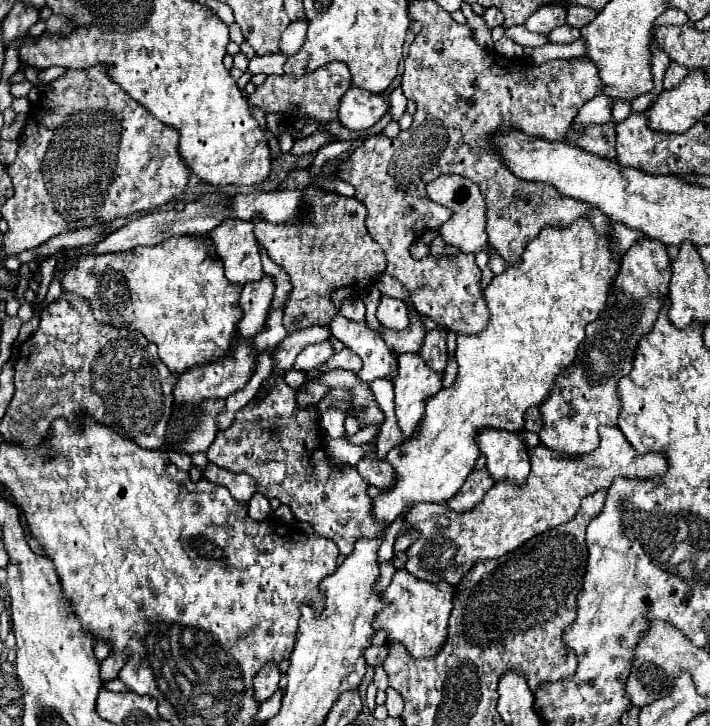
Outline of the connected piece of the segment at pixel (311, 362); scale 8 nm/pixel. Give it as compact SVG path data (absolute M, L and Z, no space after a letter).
M330 341L316 343L316 345L302 349L302 353L296 357L294 367L302 369L302 371L312 371L312 369L324 365L332 355L334 355L334 347L332 347Z

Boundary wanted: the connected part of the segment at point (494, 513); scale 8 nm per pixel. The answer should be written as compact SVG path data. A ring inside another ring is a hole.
M600 427L600 447L590 455L558 455L558 451L542 447L542 443L528 449L528 455L532 471L526 483L515 486L507 481L496 482L472 511L456 513L446 504L417 503L408 515L408 523L420 531L420 537L406 551L406 569L424 581L438 583L444 579L456 585L478 559L502 557L530 537L572 521L580 507L580 499L598 489L608 489L614 479L650 479L668 471L664 455L646 453L638 457L620 427Z

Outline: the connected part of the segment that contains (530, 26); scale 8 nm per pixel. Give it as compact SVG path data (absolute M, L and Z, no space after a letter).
M546 5L534 11L534 15L528 17L526 29L532 33L542 33L548 35L554 27L566 25L566 9L560 5Z

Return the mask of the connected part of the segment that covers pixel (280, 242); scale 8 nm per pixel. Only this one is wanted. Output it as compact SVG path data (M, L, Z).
M312 183L306 187L298 187L298 191L302 193L302 213L294 223L274 225L274 223L266 223L264 219L252 219L256 239L264 245L268 257L274 263L278 263L290 275L292 281L292 291L284 309L284 323L288 333L292 319L296 319L298 315L304 315L304 321L300 321L296 329L304 329L310 325L328 325L328 321L340 311L340 303L344 297L366 291L382 277L386 269L386 255L382 247L366 231L364 221L368 209L362 203L358 203L354 197L344 197L334 191L318 189Z

